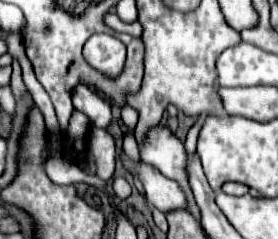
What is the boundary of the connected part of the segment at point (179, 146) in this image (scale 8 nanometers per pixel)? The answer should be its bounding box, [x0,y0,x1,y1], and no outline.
[140,125,192,203]

